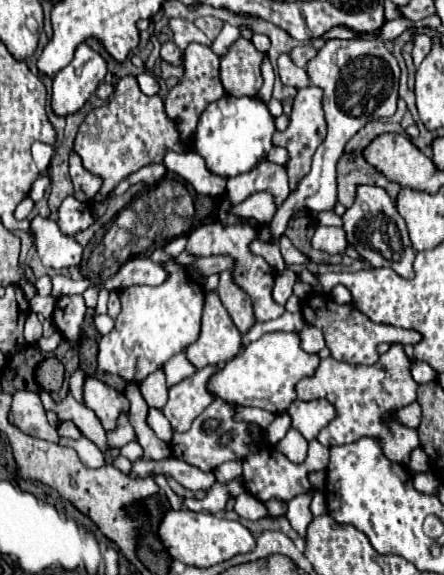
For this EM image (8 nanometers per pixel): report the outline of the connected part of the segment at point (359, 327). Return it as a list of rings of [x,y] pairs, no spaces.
[[[319,294],[305,298],[301,302],[301,310],[303,310],[307,324],[315,324],[317,328],[323,330],[327,348],[331,350],[331,356],[337,360],[343,360],[347,364],[375,364],[379,358],[379,354],[375,352],[377,344],[398,342],[403,345],[415,345],[421,336],[415,330],[403,330],[403,328],[395,328],[395,326],[387,326],[387,324],[375,324],[365,314],[361,314],[355,306],[335,304],[333,300],[323,298]]]

